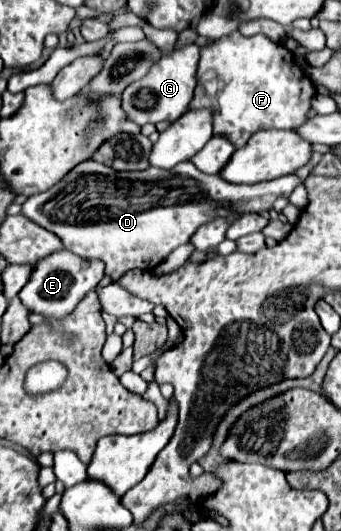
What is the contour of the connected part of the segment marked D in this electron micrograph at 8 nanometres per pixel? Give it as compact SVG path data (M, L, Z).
M87 159L75 165L49 191L27 197L21 213L55 233L67 251L87 259L101 259L105 273L117 281L131 269L151 271L157 267L173 249L187 243L195 227L217 217L269 211L279 197L289 199L299 185L305 185L305 179L297 173L255 185L233 185L217 175L199 171L189 161L169 171L155 167L145 171L115 171Z

